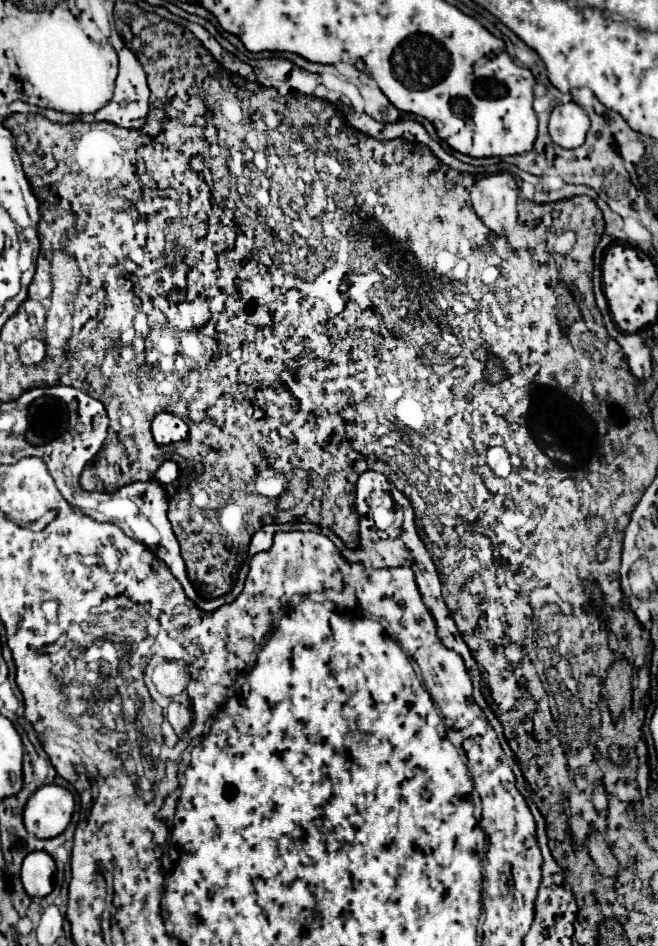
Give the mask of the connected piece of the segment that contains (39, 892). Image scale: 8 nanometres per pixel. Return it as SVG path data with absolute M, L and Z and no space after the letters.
M31 852L23 860L21 880L25 886L25 892L29 896L47 896L53 890L53 874L55 874L55 862L47 852Z

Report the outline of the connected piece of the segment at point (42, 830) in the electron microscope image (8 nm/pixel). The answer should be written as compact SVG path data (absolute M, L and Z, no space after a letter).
M53 784L41 786L27 802L23 812L23 822L29 834L37 838L55 838L71 822L75 802L69 790Z

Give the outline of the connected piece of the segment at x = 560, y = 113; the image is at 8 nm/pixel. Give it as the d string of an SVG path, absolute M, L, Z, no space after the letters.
M575 102L559 104L551 112L549 134L561 148L579 148L589 130L589 116Z

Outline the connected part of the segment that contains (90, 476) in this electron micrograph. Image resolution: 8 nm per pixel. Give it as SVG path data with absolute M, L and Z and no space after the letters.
M85 466L83 474L81 474L81 486L83 490L91 490L91 488L99 488L99 468L93 466Z

